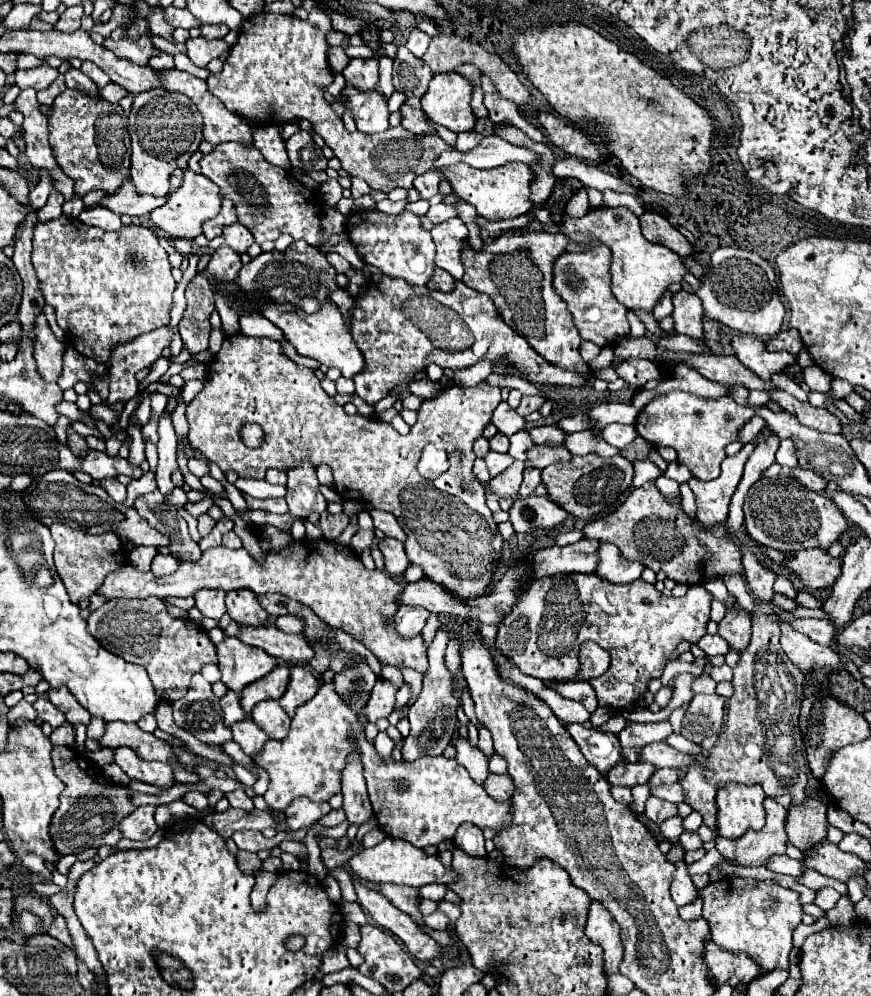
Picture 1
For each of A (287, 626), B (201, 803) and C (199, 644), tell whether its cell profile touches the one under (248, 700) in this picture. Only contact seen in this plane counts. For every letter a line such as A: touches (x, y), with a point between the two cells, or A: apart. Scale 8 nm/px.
A: apart
B: apart
C: apart

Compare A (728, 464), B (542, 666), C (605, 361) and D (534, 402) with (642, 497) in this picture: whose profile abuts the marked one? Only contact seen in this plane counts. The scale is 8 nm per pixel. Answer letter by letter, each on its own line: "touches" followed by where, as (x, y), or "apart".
A: touches (708, 527)
B: touches (696, 584)
C: apart
D: apart

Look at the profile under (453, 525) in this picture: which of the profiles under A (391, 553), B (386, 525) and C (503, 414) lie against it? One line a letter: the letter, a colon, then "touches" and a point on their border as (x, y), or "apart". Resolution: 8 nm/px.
A: touches (405, 553)
B: touches (395, 518)
C: touches (493, 411)

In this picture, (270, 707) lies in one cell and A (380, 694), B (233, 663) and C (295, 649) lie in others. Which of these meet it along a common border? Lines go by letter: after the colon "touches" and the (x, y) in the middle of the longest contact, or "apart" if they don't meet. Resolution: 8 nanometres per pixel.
A: apart
B: apart
C: apart

